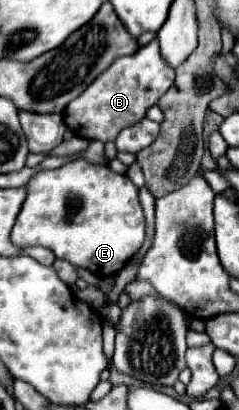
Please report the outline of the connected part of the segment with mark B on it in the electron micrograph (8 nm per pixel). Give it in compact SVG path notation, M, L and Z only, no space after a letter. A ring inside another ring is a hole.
M152 39L146 47L140 47L134 55L116 59L104 73L100 73L88 89L68 103L64 119L68 129L82 139L98 139L102 143L114 141L116 135L130 125L136 125L146 117L146 111L170 89L174 81L174 69L160 55L160 45Z

